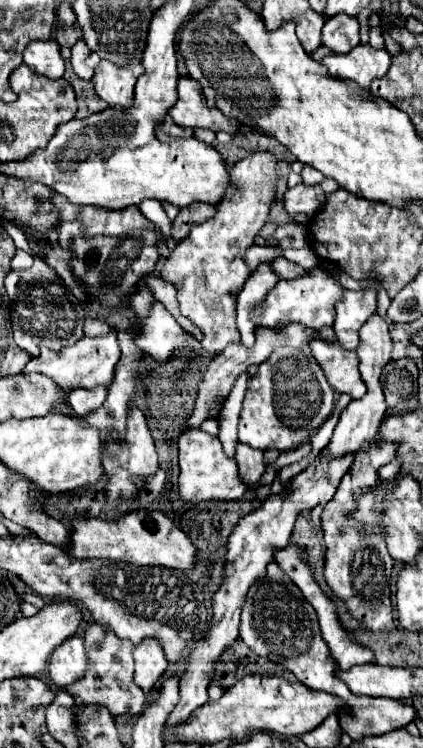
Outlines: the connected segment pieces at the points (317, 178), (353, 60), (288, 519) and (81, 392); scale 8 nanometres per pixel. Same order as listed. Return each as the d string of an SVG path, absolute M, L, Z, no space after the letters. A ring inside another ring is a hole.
M309 165L303 167L301 177L303 177L303 183L305 183L305 185L319 185L319 183L323 181L323 175L321 175L317 169L309 167Z
M357 45L351 53L323 57L321 63L335 79L349 79L355 81L359 87L369 89L373 79L379 79L387 73L391 65L391 55L385 49Z
M351 453L343 455L339 459L321 459L321 457L317 457L305 471L301 471L299 475L295 475L291 479L291 485L293 485L291 493L283 491L279 495L271 495L267 501L263 501L261 509L247 513L237 523L237 527L231 531L229 541L227 541L223 583L213 593L211 625L209 625L209 631L205 633L205 637L195 641L195 645L191 649L187 669L181 675L181 701L173 709L171 717L167 719L169 727L187 721L189 715L197 707L207 703L207 689L209 689L209 683L213 679L215 665L219 663L223 651L229 649L239 639L239 615L241 615L241 607L243 607L247 589L251 587L251 583L257 577L261 577L265 573L267 563L273 561L275 549L281 549L281 547L285 547L289 543L297 515L301 511L305 511L305 509L311 511L313 507L325 505L327 501L331 501L331 497L335 495L335 489L339 487L341 477L351 469L353 459L355 459L355 455L351 455Z
M97 385L95 389L83 389L83 387L77 387L69 393L69 403L73 407L73 413L79 415L79 417L85 417L89 415L91 411L99 409L103 405L107 397L107 387L103 385Z

